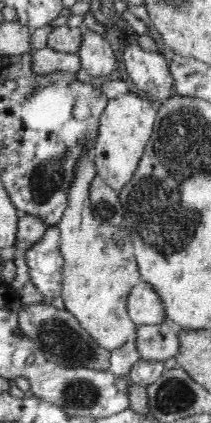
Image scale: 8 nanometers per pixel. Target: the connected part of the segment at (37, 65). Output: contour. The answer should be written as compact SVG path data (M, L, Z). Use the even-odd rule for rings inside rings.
M47 46L31 53L33 54L32 70L35 74L67 72L77 75L82 70L77 53L58 52Z

